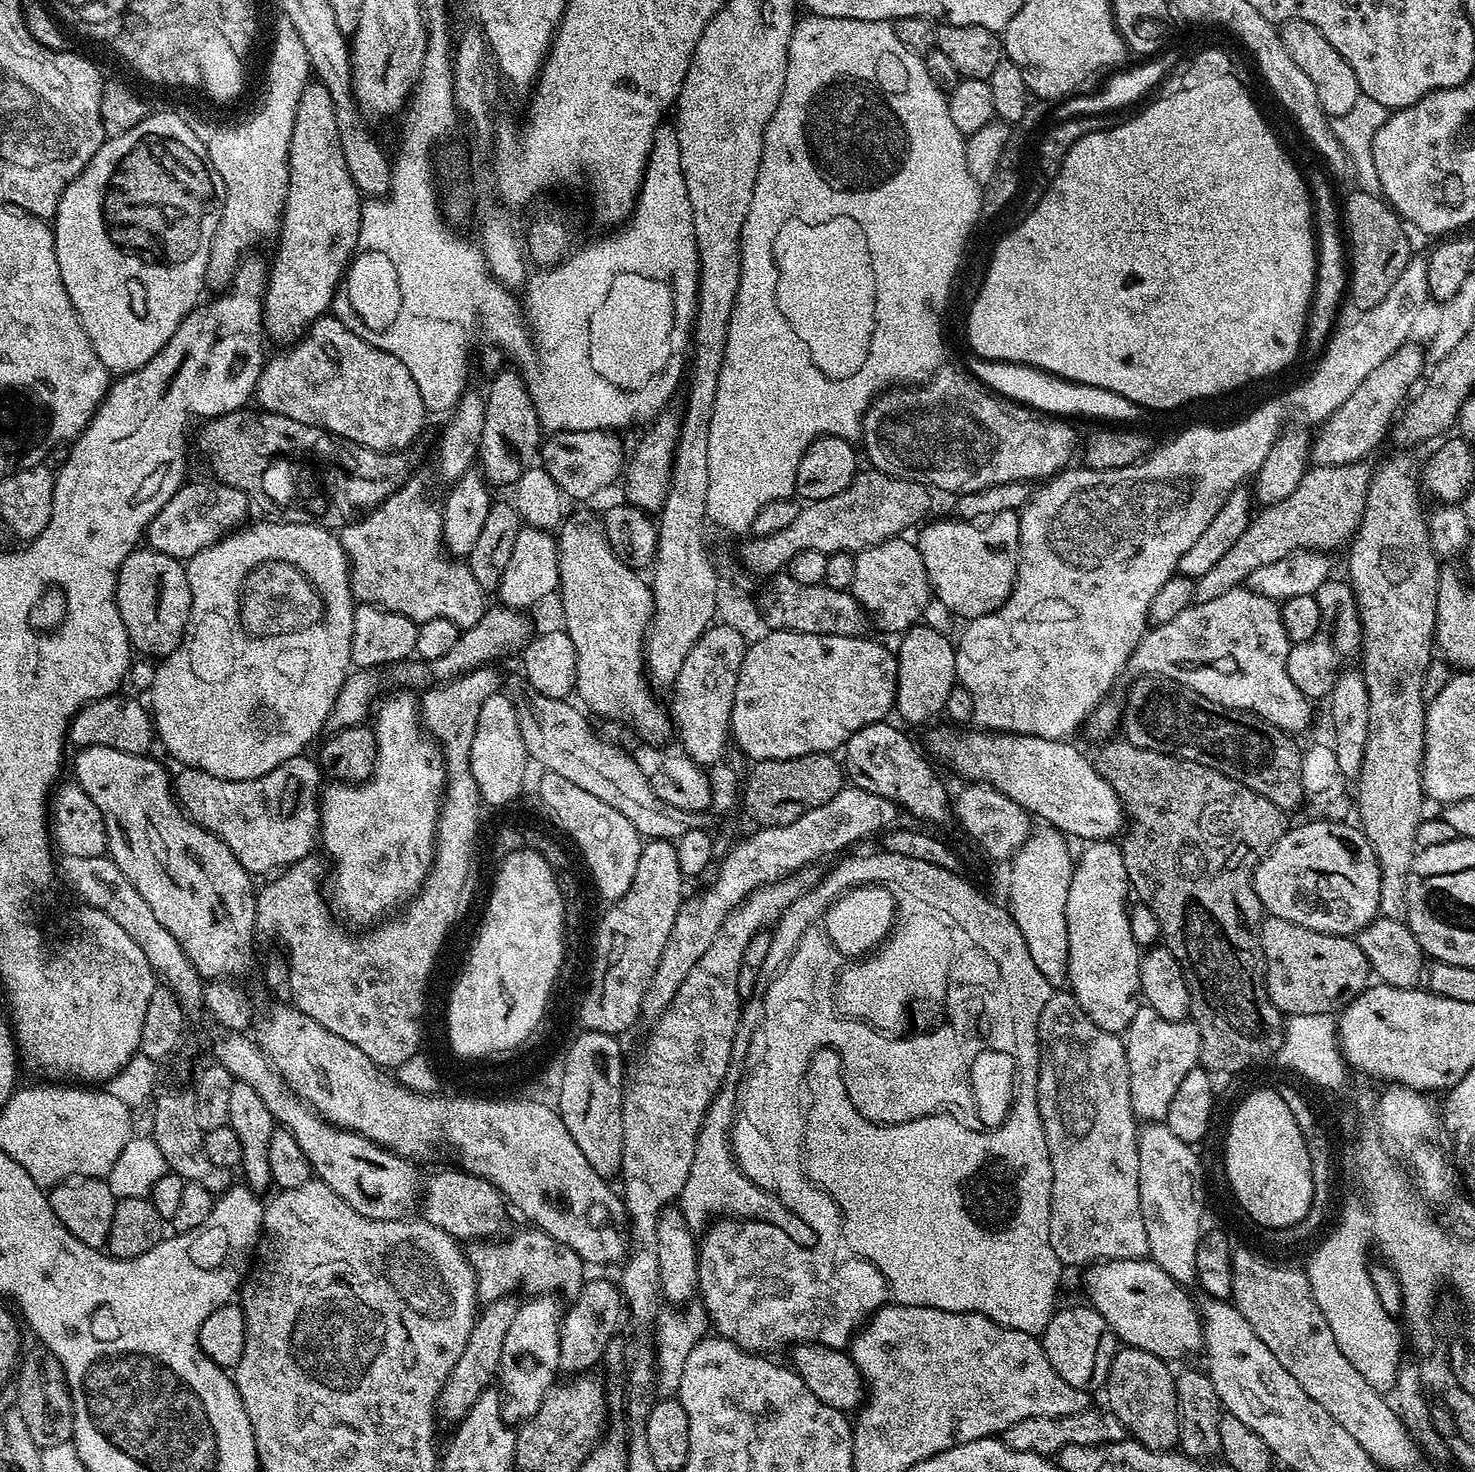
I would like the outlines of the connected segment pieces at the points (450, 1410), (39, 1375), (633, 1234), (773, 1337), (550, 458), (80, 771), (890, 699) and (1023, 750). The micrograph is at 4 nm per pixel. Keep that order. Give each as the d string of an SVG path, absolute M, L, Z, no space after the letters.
M511 1297L501 1300L493 1300L488 1308L479 1313L473 1326L470 1338L466 1342L466 1350L458 1358L458 1362L450 1370L446 1382L440 1391L440 1397L436 1399L436 1410L441 1421L452 1420L459 1422L464 1415L474 1406L474 1402L497 1379L502 1354L502 1342L506 1342L506 1330L510 1330L510 1322L514 1322L518 1304Z
M36 1346L33 1352L25 1351L14 1376L16 1384L15 1407L20 1408L23 1421L26 1422L30 1435L41 1450L58 1443L71 1441L74 1414L68 1383L62 1366L52 1357L52 1353Z
M816 866L801 868L791 876L783 876L773 884L762 886L751 892L743 904L730 913L726 922L722 922L722 930L718 930L714 942L710 942L706 954L702 954L702 958L694 962L690 974L686 974L686 980L682 982L682 986L678 986L678 994L674 994L668 1008L651 1025L652 1033L649 1034L636 1065L633 1068L631 1065L627 1073L622 1114L622 1199L626 1220L630 1225L630 1244L640 1244L644 1252L652 1248L652 1232L656 1229L660 1213L679 1197L680 1191L686 1186L686 1178L690 1178L690 1166L694 1166L696 1139L708 1120L712 1100L719 1094L723 1080L729 1076L731 1046L742 1009L742 997L738 994L738 970L742 966L742 954L746 954L746 946L750 946L750 938L754 938L754 934L775 925L780 915L803 892L819 882L822 872L818 869Z
M720 1218L704 1234L705 1240L698 1244L699 1299L715 1331L745 1352L776 1354L772 1352L779 1348L813 1342L847 1349L868 1317L889 1303L887 1280L880 1284L836 1284L836 1280L844 1280L836 1272L848 1272L848 1264L836 1264L817 1242L811 1247L792 1242L782 1230L764 1221Z
M590 430L589 432L558 432L549 435L543 441L542 447L538 453L542 461L542 467L554 478L554 482L559 486L561 493L573 496L576 500L589 501L600 487L606 487L608 484L617 483L622 469L626 464L626 452L624 456L624 444L619 440L617 433L612 430Z
M110 746L82 748L75 754L76 761L72 764L76 771L75 783L90 794L94 806L102 810L102 818L106 822L107 855L111 856L118 870L134 882L138 894L146 898L158 922L162 922L162 926L178 938L178 946L182 946L197 974L209 981L246 975L256 956L257 889L252 888L253 877L240 865L240 859L230 850L230 846L196 823L181 808L170 783L170 772L168 776L167 770L158 761L151 760L151 755L135 756Z
M772 630L768 637L760 642L749 644L748 653L744 655L742 670L738 674L738 686L734 694L734 706L732 707L732 727L730 729L731 739L746 755L749 761L757 760L789 760L815 752L835 753L843 749L848 739L862 726L879 724L885 719L887 712L893 711L896 702L896 675L898 674L897 653L892 652L884 644L879 644L873 638L862 636L823 636L822 634L802 634L801 632L790 632L787 630Z
M964 726L947 727L927 729L927 751L933 757L936 755L938 759L945 760L958 775L965 776L965 781L994 786L994 790L1006 794L1006 798L1018 802L1018 806L1025 808L1035 819L1037 816L1040 822L1055 828L1065 837L1077 836L1080 842L1091 842L1112 840L1121 835L1126 817L1118 794L1114 794L1112 787L1098 774L1095 763L1089 757L1087 760L1074 745L1068 744L1072 742L1067 739L1047 740L1037 736L1018 736L1010 732L969 730Z

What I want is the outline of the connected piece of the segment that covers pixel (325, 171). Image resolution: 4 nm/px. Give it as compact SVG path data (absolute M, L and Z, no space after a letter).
M319 82L309 83L305 88L302 98L298 102L296 111L296 125L290 138L290 150L288 151L288 196L284 199L284 214L278 229L280 245L276 248L276 261L270 264L270 271L266 276L266 289L264 291L264 331L269 341L277 340L280 346L288 346L300 339L308 331L308 325L319 320L331 309L332 302L336 296L336 290L340 287L345 276L345 271L356 250L358 242L360 209L362 205L362 193L356 187L354 178L350 178L350 170L346 166L346 158L342 154L342 142L338 134L338 122L336 121L336 103L332 101L330 90Z

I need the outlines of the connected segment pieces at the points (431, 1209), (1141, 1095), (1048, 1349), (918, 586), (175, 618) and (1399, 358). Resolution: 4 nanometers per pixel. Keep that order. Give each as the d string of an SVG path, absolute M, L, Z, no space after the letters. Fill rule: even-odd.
M455 1171L436 1172L426 1180L422 1188L423 1219L449 1232L460 1242L480 1242L485 1238L499 1237L503 1233L500 1231L504 1228L506 1209L506 1201L499 1188L471 1172Z
M1142 1006L1126 1033L1126 1058L1130 1074L1132 1113L1140 1122L1164 1122L1178 1085L1200 1064L1200 1035L1187 1019L1167 1020L1152 1008Z
M1090 1306L1083 1307L1061 1307L1053 1311L1050 1322L1044 1327L1042 1343L1046 1358L1057 1374L1066 1378L1070 1386L1092 1394L1095 1388L1103 1389L1108 1383L1112 1359L1118 1351L1118 1341L1102 1314Z
M908 538L884 540L855 553L854 582L852 596L864 607L869 621L884 632L903 634L921 623L926 602L930 599L928 571L922 562L922 554Z
M147 546L137 547L124 559L116 576L116 605L128 631L133 649L144 656L169 656L182 642L188 629L192 595L188 574L181 561L155 552Z
M1415 342L1398 346L1398 350L1394 350L1394 354L1386 358L1386 362L1381 362L1361 382L1358 390L1354 390L1354 394L1350 394L1350 398L1346 398L1346 402L1342 402L1342 406L1334 409L1332 415L1319 425L1320 433L1317 434L1316 440L1314 436L1310 444L1311 463L1338 466L1339 464L1355 464L1368 457L1366 455L1383 442L1384 435L1387 432L1389 435L1394 417L1409 399L1408 391L1411 390L1412 383L1420 375L1420 379L1425 375L1424 364L1426 365L1426 352L1423 347L1419 348ZM1392 415L1394 415L1393 420ZM1388 423L1390 423L1389 428Z

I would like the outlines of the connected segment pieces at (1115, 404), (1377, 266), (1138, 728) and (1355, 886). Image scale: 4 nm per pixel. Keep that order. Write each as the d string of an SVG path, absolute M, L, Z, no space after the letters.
M975 354L969 355L967 369L969 373L989 391L1011 400L1017 405L1027 407L1033 411L1060 418L1072 418L1084 414L1096 418L1104 418L1106 422L1132 422L1142 415L1140 405L1130 402L1120 394L1102 387L1094 387L1089 384L1074 383L1055 376L1040 368L1030 367L1024 364L1014 364L1008 361L986 360Z
M1353 190L1345 204L1343 201L1342 224L1346 229L1346 248L1350 253L1350 300L1352 296L1357 309L1365 312L1370 310L1370 306L1378 306L1394 282L1402 278L1402 270L1406 270L1414 255L1408 241L1409 229L1387 200L1359 190Z
M1144 674L1137 680L1140 681L1128 692L1128 701L1123 701L1122 704L1122 736L1128 743L1218 770L1223 776L1237 780L1250 790L1262 794L1262 798L1270 798L1274 806L1285 810L1298 807L1306 799L1302 748L1292 741L1295 739L1289 733L1266 722L1261 716L1216 704L1189 688L1161 682L1155 675Z
M1321 818L1321 820L1312 820L1309 824L1300 824L1297 828L1289 827L1285 831L1284 837L1268 851L1260 863L1257 864L1255 872L1252 873L1252 889L1258 894L1260 905L1264 907L1268 916L1286 918L1298 926L1306 926L1310 930L1318 930L1319 932L1329 932L1335 936L1357 934L1372 920L1380 916L1380 863L1372 849L1372 843L1364 837L1363 831L1355 823L1352 823L1353 825L1350 823Z

